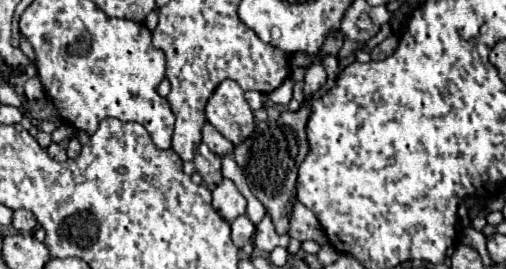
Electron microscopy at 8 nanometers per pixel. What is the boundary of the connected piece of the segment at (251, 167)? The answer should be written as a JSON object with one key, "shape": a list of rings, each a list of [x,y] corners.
{"shape":[[[304,102],[298,112],[282,112],[278,124],[272,128],[268,128],[266,122],[256,122],[256,130],[240,146],[234,148],[234,160],[244,170],[252,194],[264,204],[264,208],[272,216],[278,234],[288,232],[288,216],[296,200],[298,166],[308,154],[308,140],[304,130],[306,118],[308,118],[308,108]]]}

